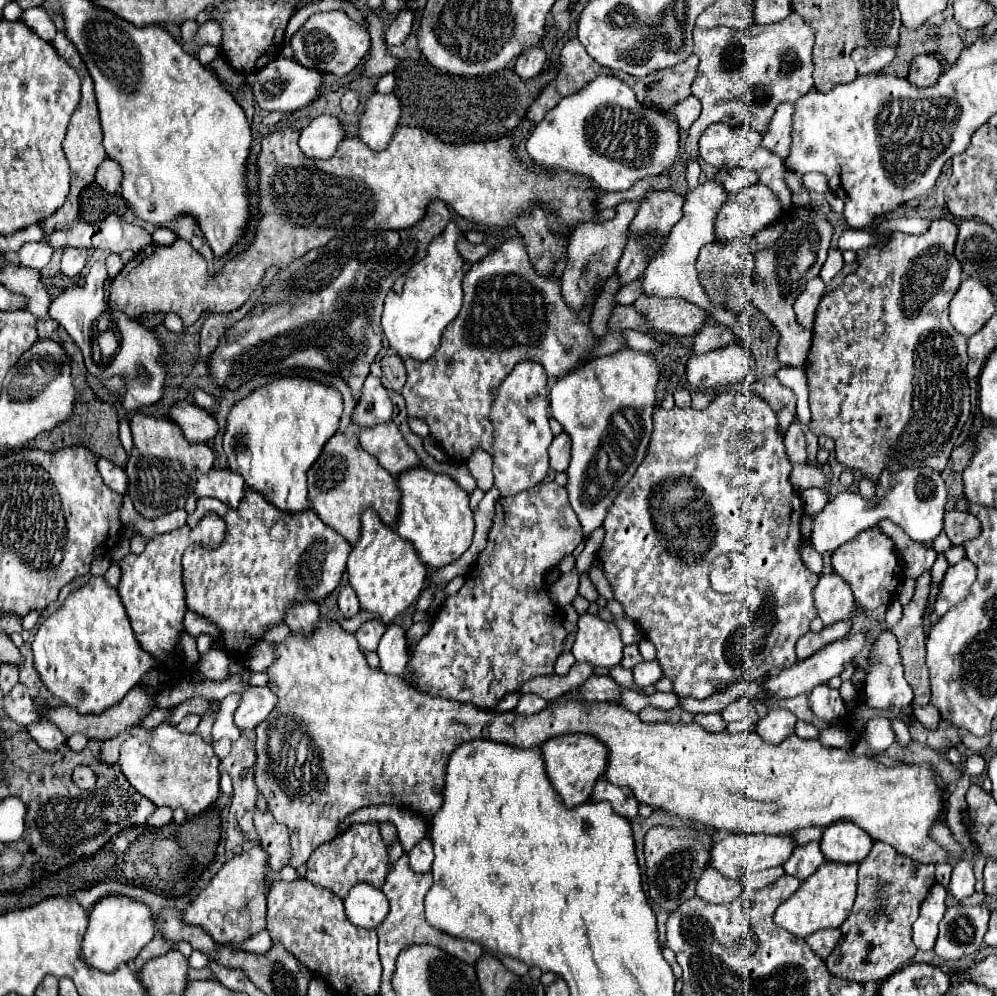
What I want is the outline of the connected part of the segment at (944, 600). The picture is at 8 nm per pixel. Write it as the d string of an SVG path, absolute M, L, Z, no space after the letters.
M962 559L960 563L948 567L946 577L940 585L940 595L934 605L934 613L942 617L950 607L954 607L960 599L964 599L970 591L970 585L976 581L976 567L970 559Z

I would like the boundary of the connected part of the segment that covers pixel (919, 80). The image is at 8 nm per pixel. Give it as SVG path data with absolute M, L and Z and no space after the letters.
M926 53L918 55L912 61L908 81L914 83L916 87L928 87L934 85L940 75L942 75L942 61L934 53Z

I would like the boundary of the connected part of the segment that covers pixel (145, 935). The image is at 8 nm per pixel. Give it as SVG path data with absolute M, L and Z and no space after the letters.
M104 897L90 911L88 931L84 935L82 953L88 965L100 971L114 971L122 963L130 963L138 957L142 947L152 941L156 933L154 917L150 907L144 901L136 901L132 897Z

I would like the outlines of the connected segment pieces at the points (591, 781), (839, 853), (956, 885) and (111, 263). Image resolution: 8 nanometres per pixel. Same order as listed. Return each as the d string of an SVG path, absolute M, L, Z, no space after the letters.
M570 733L570 735L552 737L542 745L542 753L544 753L548 779L560 793L566 807L576 807L590 799L592 787L604 775L608 763L606 745L598 737L588 733Z
M840 821L826 827L822 833L820 847L828 861L834 863L860 863L872 849L874 841L868 833L856 827L852 821Z
M962 861L954 867L952 871L952 881L950 881L950 891L956 897L956 901L962 901L970 895L974 895L974 871L970 861Z
M108 255L108 257L106 257L106 271L108 271L108 279L114 279L114 277L120 273L122 267L124 267L124 263L122 263L120 255Z

